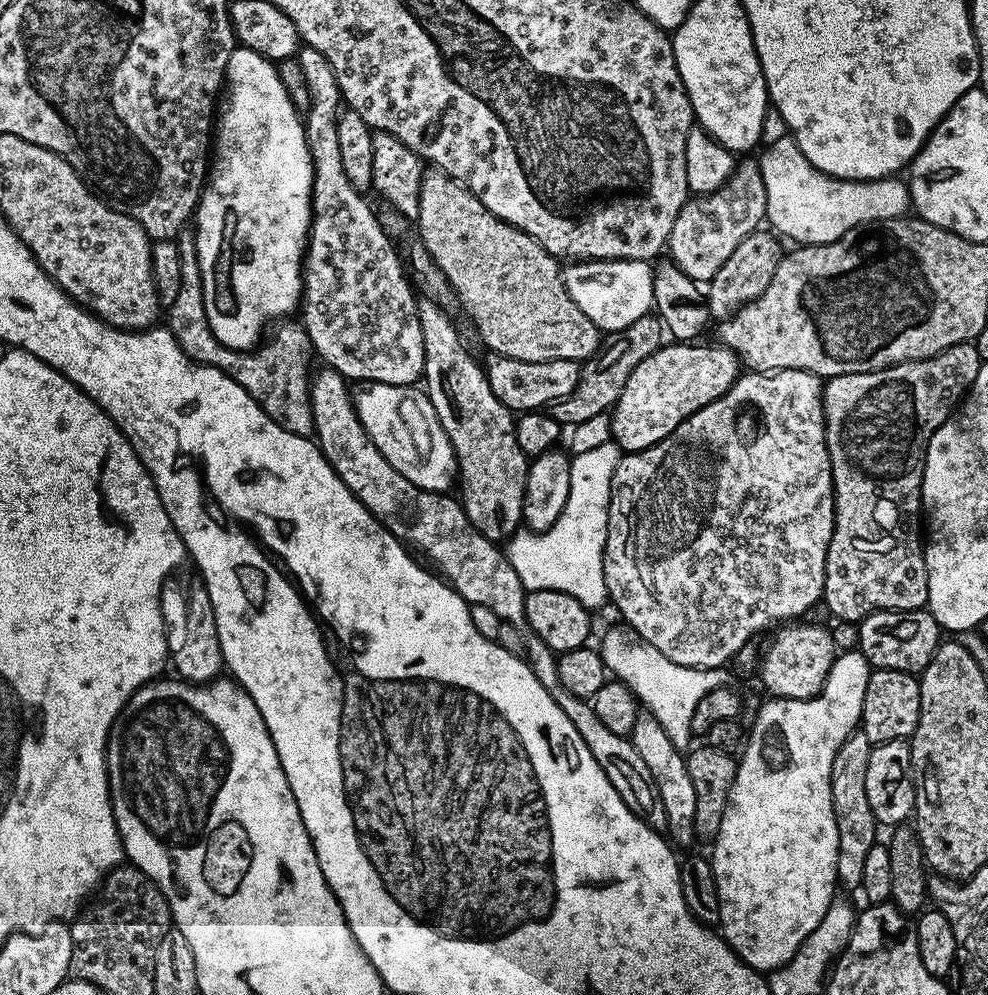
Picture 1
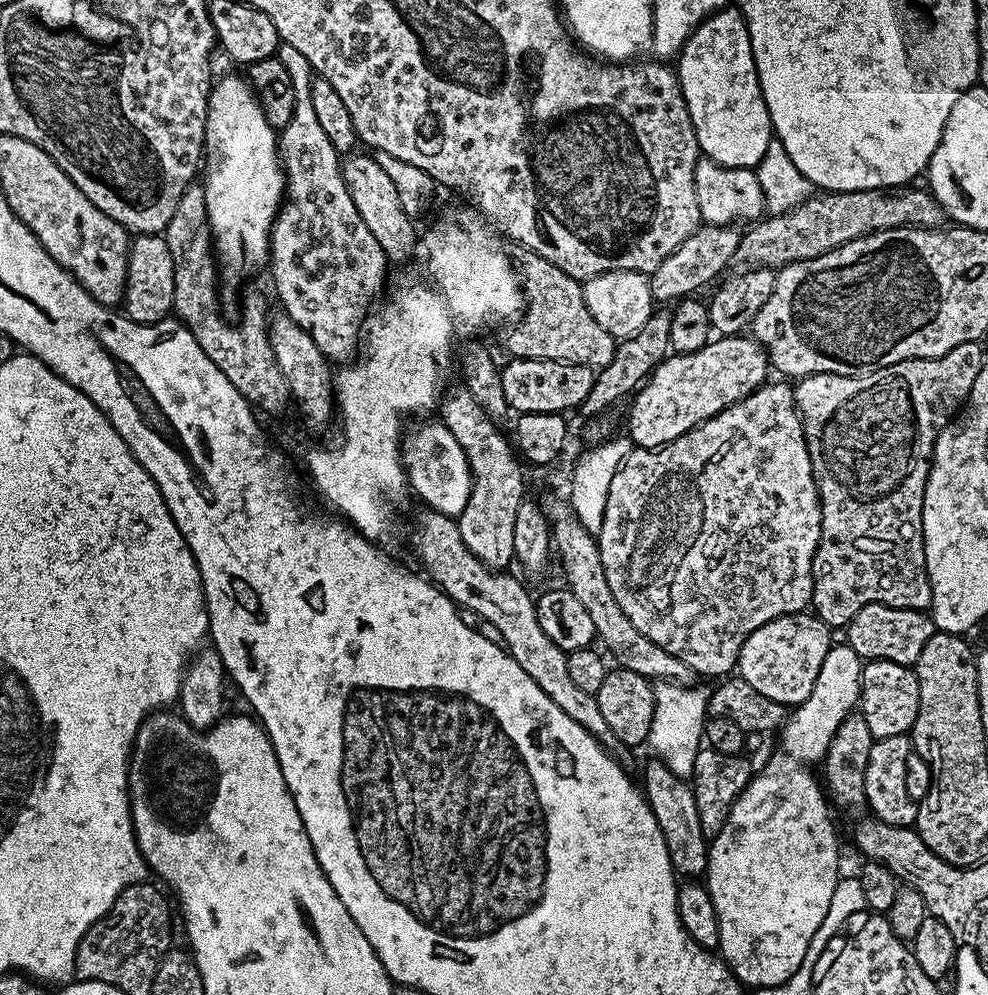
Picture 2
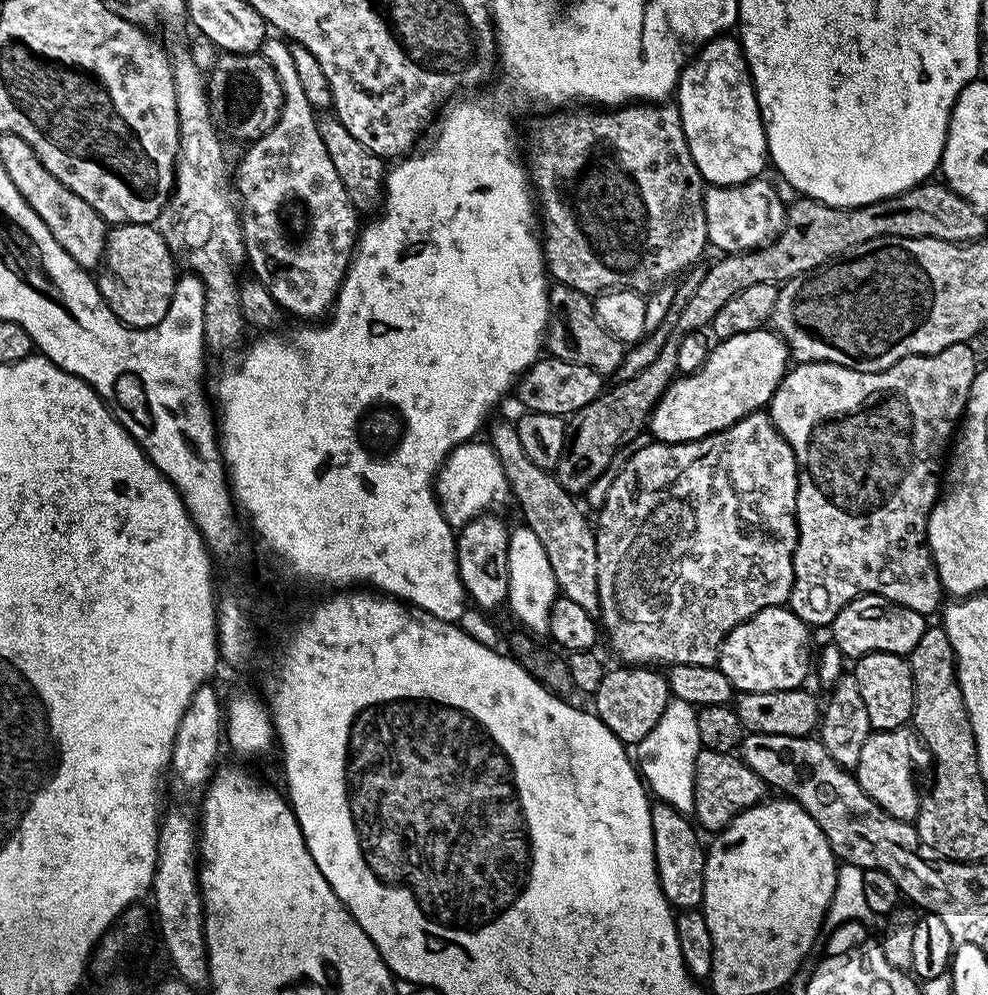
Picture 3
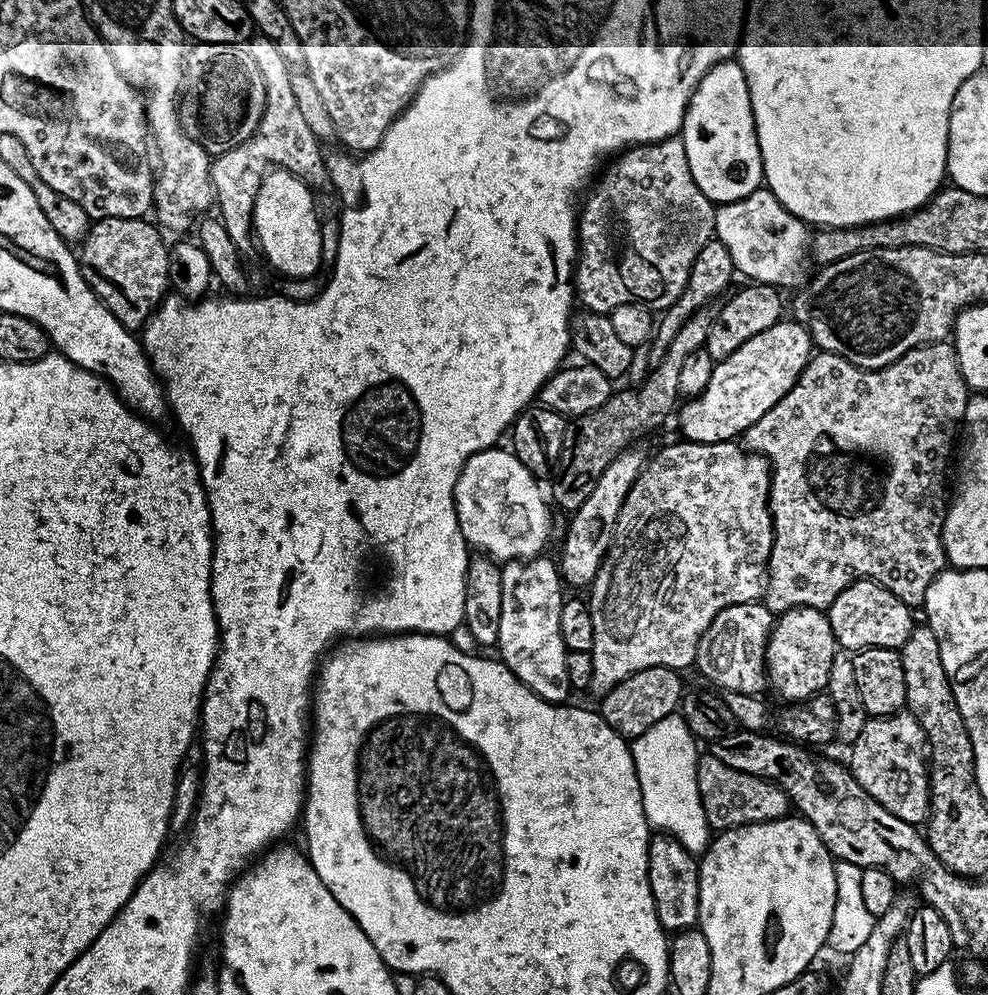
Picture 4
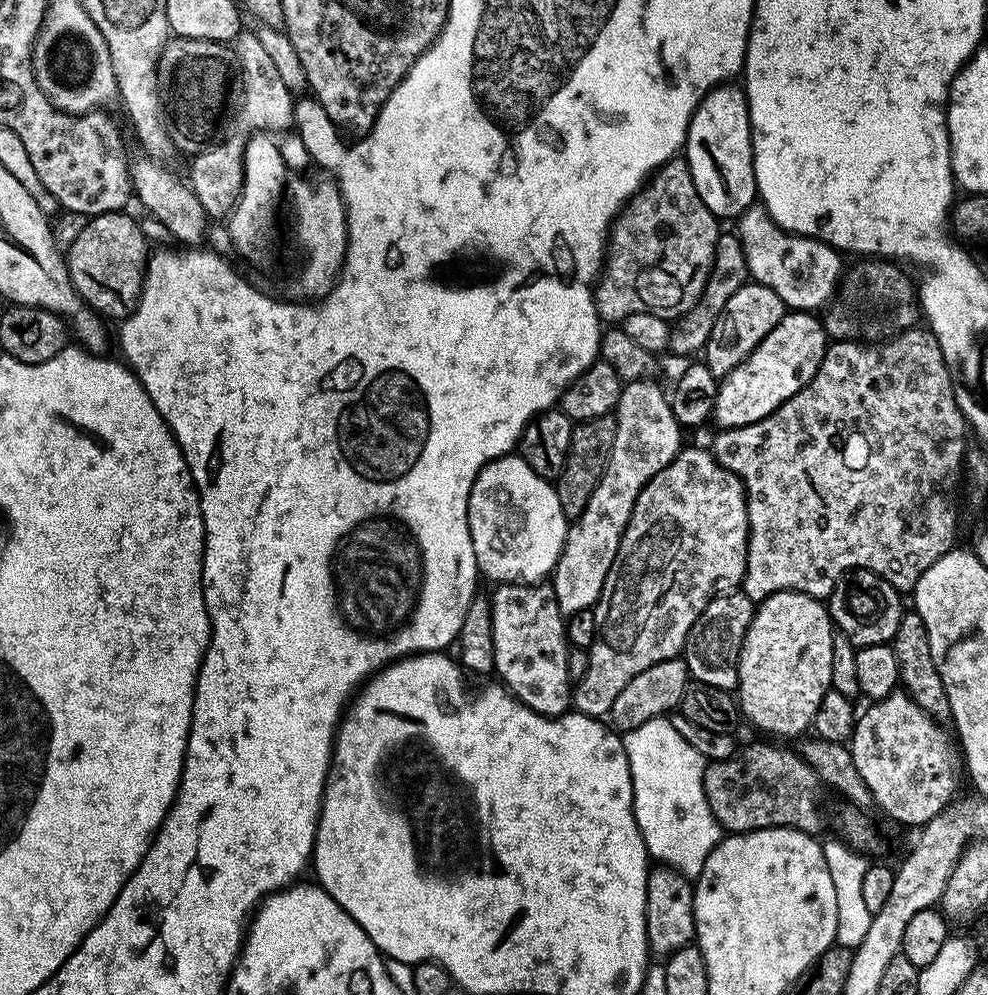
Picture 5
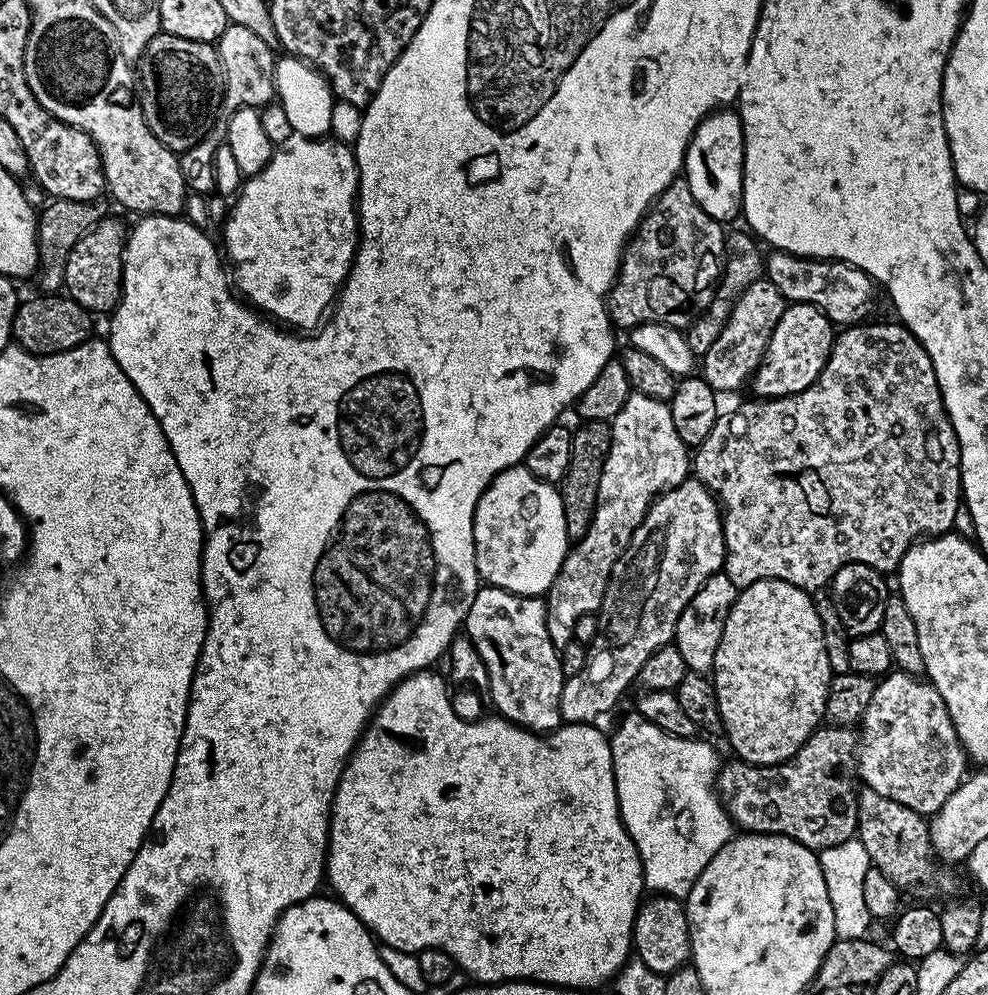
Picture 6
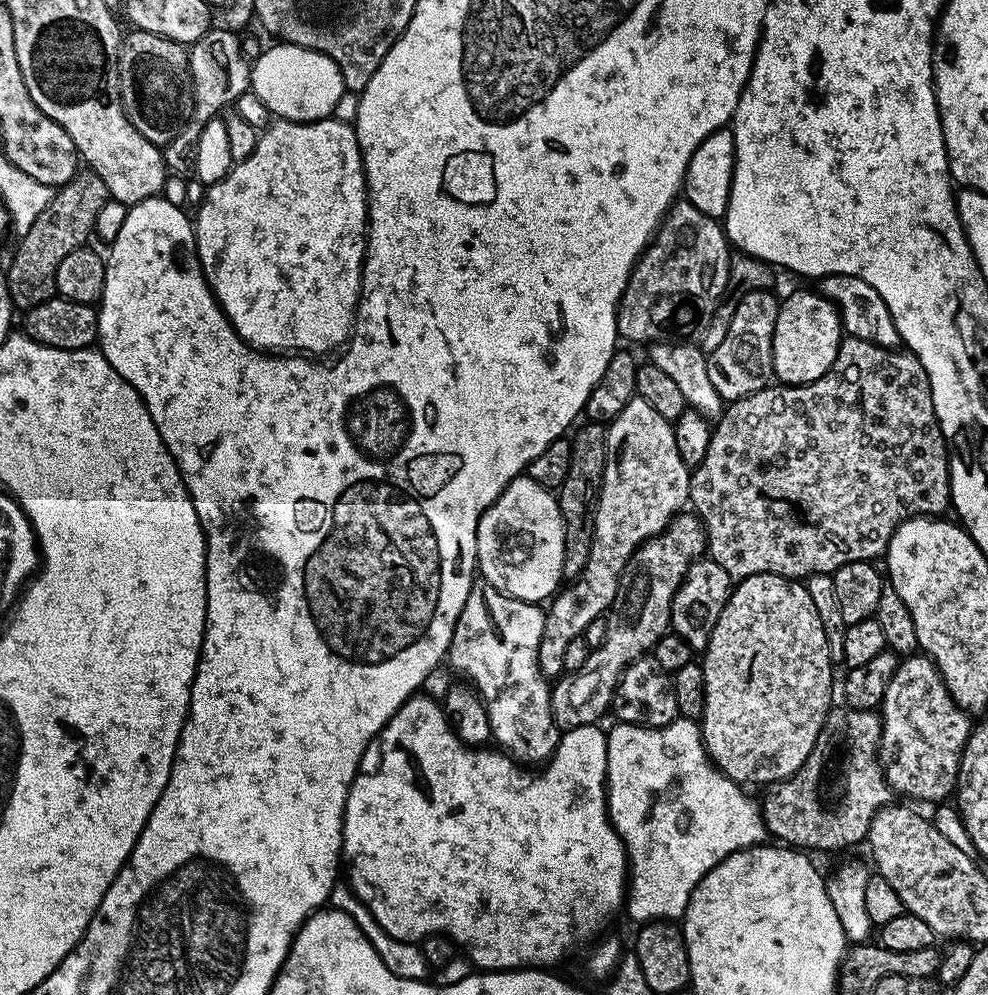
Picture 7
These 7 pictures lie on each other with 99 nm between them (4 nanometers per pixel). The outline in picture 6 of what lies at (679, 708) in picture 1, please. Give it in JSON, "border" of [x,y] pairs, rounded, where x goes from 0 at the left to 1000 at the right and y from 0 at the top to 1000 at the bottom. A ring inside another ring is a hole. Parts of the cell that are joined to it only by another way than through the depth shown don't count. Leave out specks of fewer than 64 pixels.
{"border":[[[639,718],[623,732],[623,737],[618,737],[617,747],[619,750],[619,769],[621,770],[621,780],[623,782],[623,797],[626,798],[626,810],[628,811],[628,821],[634,830],[634,834],[638,838],[638,842],[642,846],[642,850],[646,854],[649,866],[652,867],[652,890],[657,897],[667,898],[670,901],[682,901],[685,903],[694,903],[698,898],[698,894],[702,890],[702,886],[706,882],[706,878],[711,878],[711,874],[715,874],[715,866],[719,866],[719,862],[723,862],[723,858],[727,858],[727,854],[731,854],[731,850],[735,850],[735,846],[741,843],[743,839],[743,829],[741,823],[737,820],[732,808],[729,807],[729,801],[725,795],[725,782],[729,778],[731,764],[725,761],[725,756],[710,742],[686,742],[674,738],[670,734],[666,734],[666,730],[662,730],[658,726],[654,726],[647,718]]]}

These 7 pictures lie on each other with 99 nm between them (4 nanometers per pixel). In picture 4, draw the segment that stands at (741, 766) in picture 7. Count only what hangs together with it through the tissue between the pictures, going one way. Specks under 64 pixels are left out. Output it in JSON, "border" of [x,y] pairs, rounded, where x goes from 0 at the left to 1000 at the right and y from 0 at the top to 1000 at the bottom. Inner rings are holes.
{"border":[[[802,611],[799,615],[788,616],[777,639],[776,686],[794,703],[794,706],[821,705],[823,701],[837,692],[840,665],[844,665],[847,653],[844,633],[831,612]]]}

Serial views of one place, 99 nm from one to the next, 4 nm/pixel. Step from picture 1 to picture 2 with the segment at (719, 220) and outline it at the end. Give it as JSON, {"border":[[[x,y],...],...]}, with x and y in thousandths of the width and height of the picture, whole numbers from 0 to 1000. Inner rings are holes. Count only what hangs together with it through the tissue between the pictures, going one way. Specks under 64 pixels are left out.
{"border":[[[713,225],[705,229],[702,235],[698,235],[698,239],[694,239],[694,243],[690,243],[690,247],[686,247],[686,251],[682,251],[682,255],[678,255],[678,259],[674,259],[670,263],[670,267],[663,269],[656,277],[656,286],[660,292],[661,303],[687,304],[707,294],[704,292],[715,288],[721,280],[724,282],[730,276],[728,273],[733,268],[738,268],[747,251],[750,234],[745,232],[744,228],[724,225]]]}

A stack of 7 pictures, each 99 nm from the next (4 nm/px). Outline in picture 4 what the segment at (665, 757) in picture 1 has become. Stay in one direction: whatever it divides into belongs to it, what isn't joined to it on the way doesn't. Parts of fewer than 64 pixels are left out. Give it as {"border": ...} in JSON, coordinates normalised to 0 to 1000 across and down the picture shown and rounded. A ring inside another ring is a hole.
{"border":[[[664,838],[656,845],[656,885],[662,903],[662,915],[673,938],[683,939],[692,933],[705,932],[709,920],[709,869],[705,861],[690,846],[675,838]]]}

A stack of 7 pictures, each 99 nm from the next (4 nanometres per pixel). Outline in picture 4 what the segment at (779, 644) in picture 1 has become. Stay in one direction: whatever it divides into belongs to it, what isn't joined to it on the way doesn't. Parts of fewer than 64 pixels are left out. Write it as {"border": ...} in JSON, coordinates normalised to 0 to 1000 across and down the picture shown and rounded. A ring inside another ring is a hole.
{"border":[[[744,607],[735,609],[723,621],[715,636],[717,667],[721,670],[721,683],[733,695],[750,695],[760,699],[775,691],[775,660],[777,639],[781,635],[783,617],[772,607]]]}

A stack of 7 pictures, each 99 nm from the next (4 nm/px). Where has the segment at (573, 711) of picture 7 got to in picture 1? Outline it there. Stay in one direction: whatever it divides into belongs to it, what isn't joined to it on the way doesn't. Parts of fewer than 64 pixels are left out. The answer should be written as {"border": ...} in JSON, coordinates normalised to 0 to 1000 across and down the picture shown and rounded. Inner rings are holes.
{"border":[[[757,372],[745,379],[745,383],[741,385],[739,392],[735,392],[735,396],[731,396],[731,400],[719,404],[711,412],[706,412],[702,417],[696,419],[695,422],[690,423],[674,441],[667,442],[665,446],[652,450],[649,454],[638,454],[629,457],[626,468],[621,472],[621,480],[619,481],[619,499],[615,510],[615,540],[611,550],[611,584],[615,590],[615,598],[618,606],[620,608],[623,606],[624,613],[632,618],[633,625],[631,624],[631,626],[651,646],[662,649],[667,655],[674,657],[674,661],[678,661],[695,671],[732,671],[738,666],[736,663],[740,664],[746,655],[750,655],[754,651],[758,644],[760,644],[757,642],[764,635],[769,635],[772,631],[777,630],[780,632],[790,625],[805,624],[807,621],[813,620],[810,619],[813,615],[818,615],[825,607],[829,608],[831,606],[834,598],[836,557],[840,549],[840,541],[842,540],[845,524],[846,499],[842,488],[842,462],[838,458],[838,443],[834,436],[834,406],[832,403],[831,379],[825,378],[822,374],[813,374],[812,372],[787,372],[786,374],[763,374]]]}

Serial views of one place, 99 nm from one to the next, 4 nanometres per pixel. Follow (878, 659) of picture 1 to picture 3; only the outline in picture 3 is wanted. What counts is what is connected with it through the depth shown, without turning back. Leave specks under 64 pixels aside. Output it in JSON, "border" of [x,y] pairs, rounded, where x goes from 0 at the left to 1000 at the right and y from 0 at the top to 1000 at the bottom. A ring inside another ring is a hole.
{"border":[[[869,599],[860,604],[842,623],[840,643],[855,661],[869,661],[882,655],[918,660],[925,649],[929,649],[929,641],[933,641],[936,630],[936,619],[917,609],[906,607],[892,599]]]}

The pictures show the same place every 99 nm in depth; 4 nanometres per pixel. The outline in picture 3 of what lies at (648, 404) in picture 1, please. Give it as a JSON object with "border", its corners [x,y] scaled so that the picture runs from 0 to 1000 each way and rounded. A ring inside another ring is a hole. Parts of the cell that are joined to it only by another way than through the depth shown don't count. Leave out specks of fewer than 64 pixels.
{"border":[[[776,329],[764,330],[751,336],[743,336],[739,340],[720,347],[715,364],[704,374],[685,377],[662,408],[654,427],[655,433],[661,434],[663,441],[669,446],[693,446],[699,442],[709,442],[713,438],[721,438],[747,424],[760,414],[768,414],[780,403],[785,389],[794,381],[800,369],[798,349]]]}

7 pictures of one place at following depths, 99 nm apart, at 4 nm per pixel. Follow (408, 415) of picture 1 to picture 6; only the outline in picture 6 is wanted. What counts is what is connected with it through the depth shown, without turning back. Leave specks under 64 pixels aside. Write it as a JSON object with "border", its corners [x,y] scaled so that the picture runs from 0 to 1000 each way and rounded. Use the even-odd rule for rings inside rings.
{"border":[[[523,468],[508,472],[494,485],[492,492],[484,501],[484,509],[480,513],[480,545],[482,546],[482,572],[486,574],[487,584],[491,588],[499,591],[507,591],[525,599],[550,600],[555,592],[559,590],[561,581],[565,581],[565,573],[569,569],[571,562],[575,560],[577,550],[577,544],[573,537],[573,517],[569,513],[569,501],[567,499],[566,493],[560,487],[540,480],[540,476],[536,476],[536,472],[532,469]]]}

